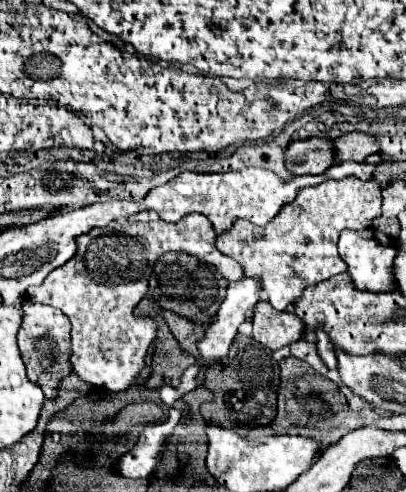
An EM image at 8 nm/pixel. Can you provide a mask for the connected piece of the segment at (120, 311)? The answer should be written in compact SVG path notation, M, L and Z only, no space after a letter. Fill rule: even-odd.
M187 214L187 218L183 218L183 222L177 222L177 224L169 224L163 220L155 220L147 224L111 222L105 228L95 228L89 234L83 234L79 238L79 250L75 252L75 258L55 268L41 286L31 286L31 290L27 290L27 296L31 302L49 304L53 308L63 310L63 314L69 316L73 326L71 364L73 364L73 372L79 374L85 382L97 388L119 392L119 390L127 390L139 376L139 372L145 366L145 356L149 346L155 340L157 324L155 320L149 320L145 316L135 316L135 308L147 292L149 276L157 258L163 256L165 252L182 252L197 256L201 262L215 266L229 282L243 278L243 268L233 258L223 256L215 248L215 230L209 218L205 218L203 214Z

